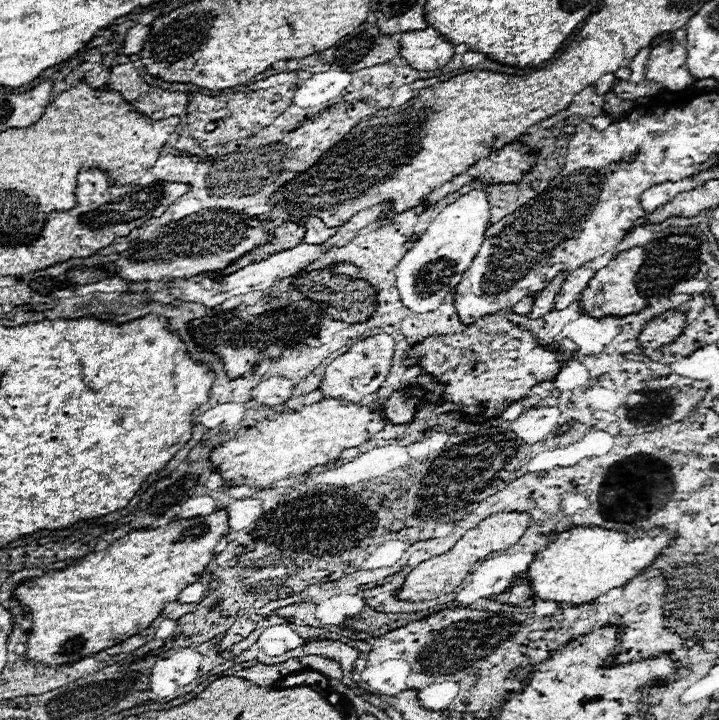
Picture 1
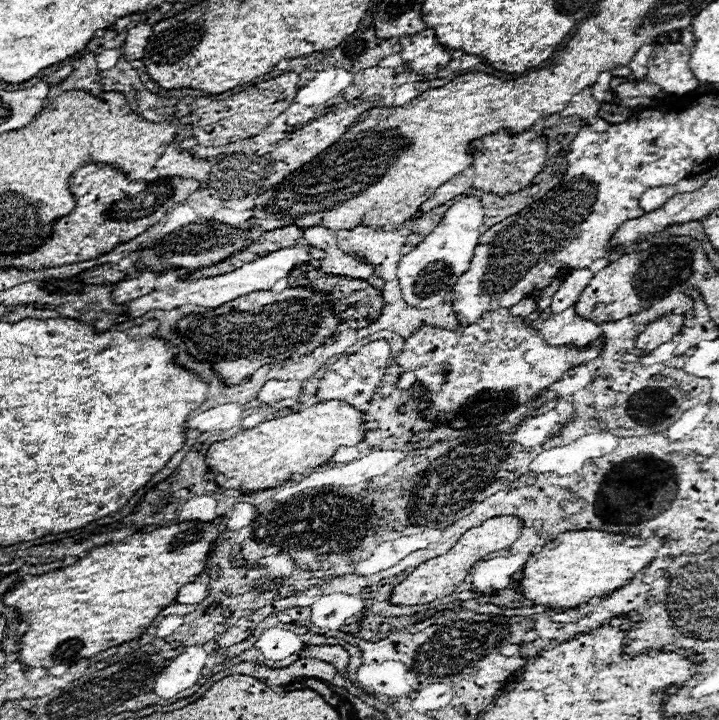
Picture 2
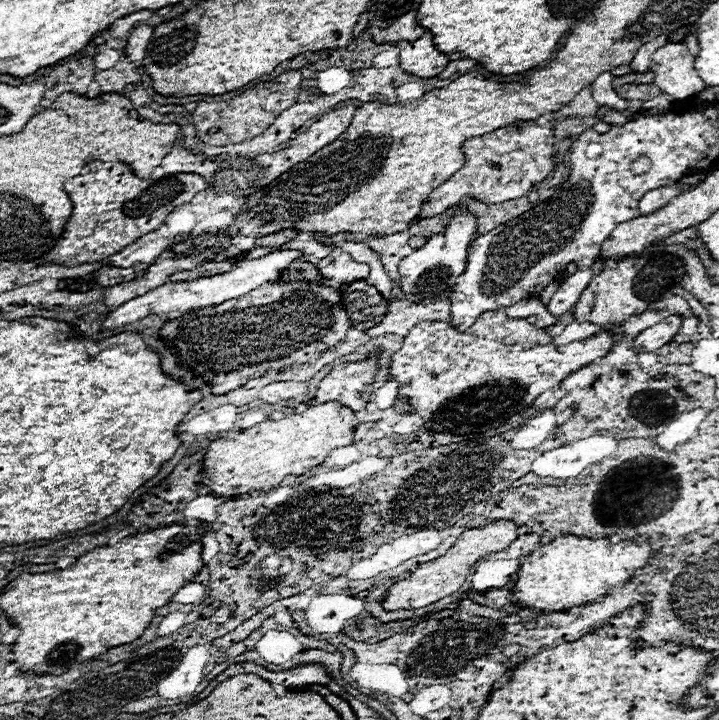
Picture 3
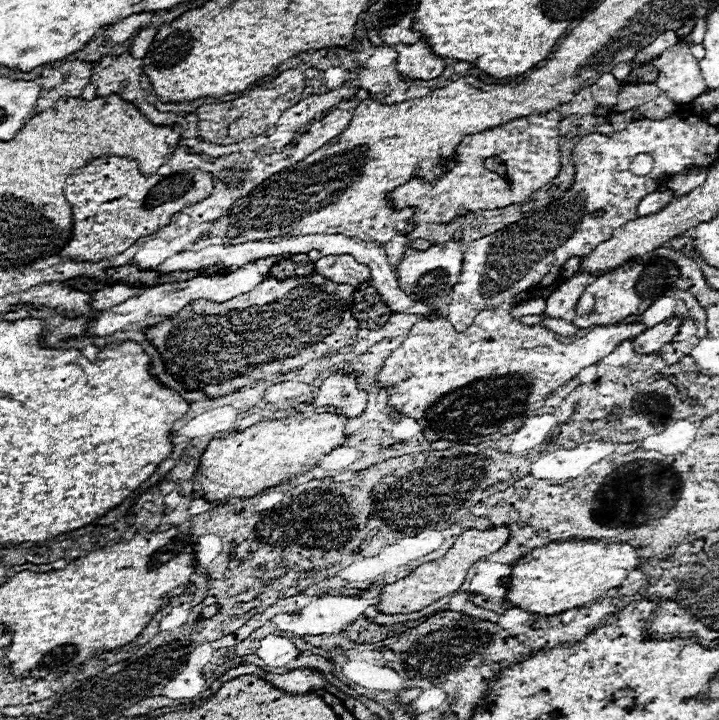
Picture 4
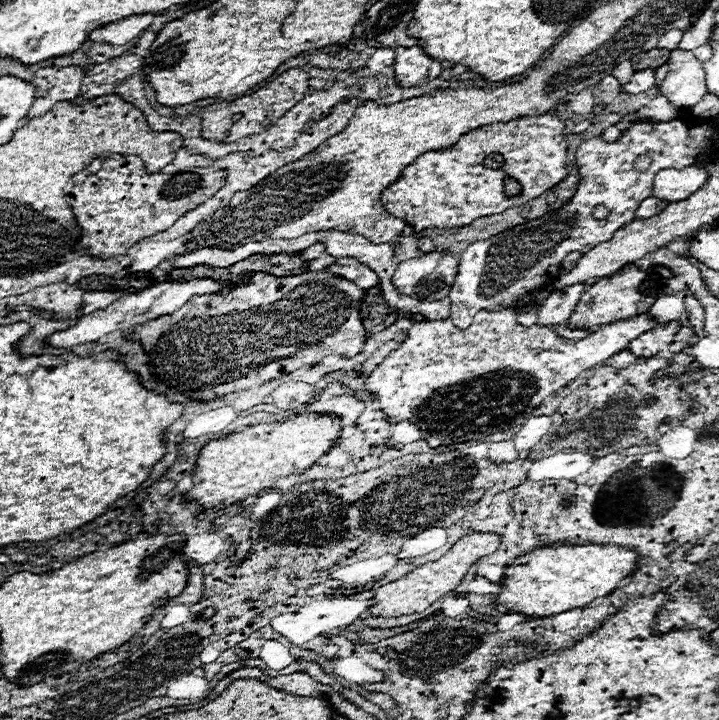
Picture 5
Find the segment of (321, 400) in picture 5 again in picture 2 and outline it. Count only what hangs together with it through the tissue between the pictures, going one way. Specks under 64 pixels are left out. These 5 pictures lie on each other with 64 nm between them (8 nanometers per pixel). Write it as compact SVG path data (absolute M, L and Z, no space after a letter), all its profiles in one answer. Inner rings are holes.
M376 340L376 342L370 342L366 344L364 348L360 348L356 354L352 356L342 356L338 362L334 362L324 378L320 380L318 384L318 392L316 396L320 400L340 400L340 402L346 402L358 410L362 410L372 394L378 390L378 384L386 372L386 364L388 364L388 358L390 358L390 346L386 340Z

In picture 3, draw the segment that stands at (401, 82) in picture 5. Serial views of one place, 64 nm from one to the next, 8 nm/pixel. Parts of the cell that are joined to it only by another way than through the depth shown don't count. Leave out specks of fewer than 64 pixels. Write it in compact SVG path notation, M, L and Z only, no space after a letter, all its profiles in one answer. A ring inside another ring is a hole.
M430 32L416 42L398 42L396 48L400 50L400 68L420 78L434 78L448 64L448 56L436 50Z

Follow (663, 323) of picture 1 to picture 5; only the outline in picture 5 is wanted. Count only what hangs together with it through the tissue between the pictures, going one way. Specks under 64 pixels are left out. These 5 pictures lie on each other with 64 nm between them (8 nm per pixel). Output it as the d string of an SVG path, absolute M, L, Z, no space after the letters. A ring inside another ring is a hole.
M668 322L668 324L660 324L648 332L644 332L642 336L638 336L636 340L632 340L628 344L628 350L636 356L636 358L654 358L660 352L666 352L668 346L674 342L674 336L678 334L682 322Z

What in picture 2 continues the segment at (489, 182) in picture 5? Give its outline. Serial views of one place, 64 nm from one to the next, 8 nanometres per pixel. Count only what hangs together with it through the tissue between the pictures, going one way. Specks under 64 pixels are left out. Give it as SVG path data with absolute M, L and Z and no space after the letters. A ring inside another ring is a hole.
M508 130L502 132L494 132L490 136L484 136L480 140L474 140L474 144L470 144L470 152L472 152L472 164L456 174L452 180L448 180L446 184L442 184L424 204L422 204L422 212L430 212L436 206L442 206L444 202L452 200L454 196L464 194L468 188L476 188L482 190L486 194L512 194L518 192L526 186L532 184L534 176L540 174L546 168L546 136L544 132L534 132L534 130L526 130L526 132L518 132L518 134L510 134Z

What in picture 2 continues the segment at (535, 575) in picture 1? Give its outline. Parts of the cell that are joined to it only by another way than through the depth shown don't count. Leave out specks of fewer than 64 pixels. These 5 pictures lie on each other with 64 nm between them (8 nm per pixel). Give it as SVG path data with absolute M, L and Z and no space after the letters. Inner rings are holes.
M598 530L564 532L528 558L522 568L518 588L522 590L524 600L528 600L532 606L574 608L594 596L606 596L608 592L624 586L654 560L656 550L662 544L664 542L658 536L644 540L638 536L632 538Z

